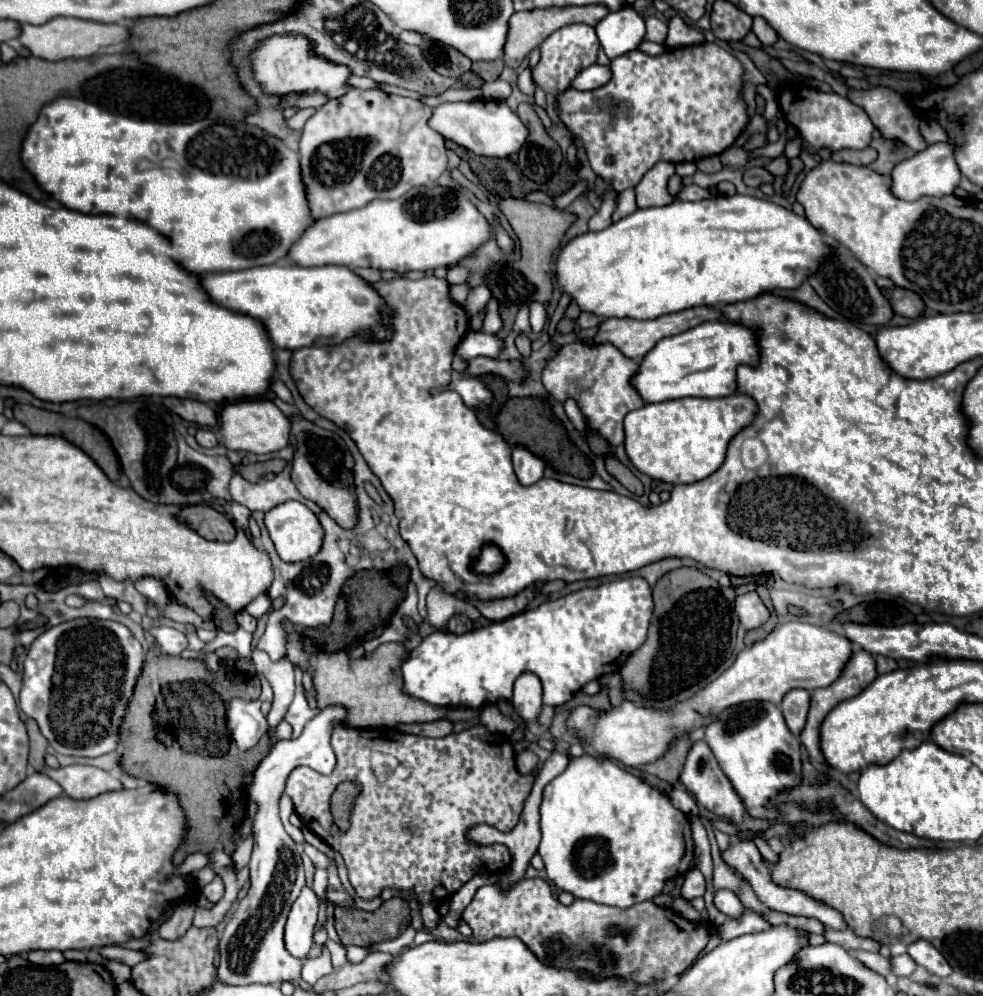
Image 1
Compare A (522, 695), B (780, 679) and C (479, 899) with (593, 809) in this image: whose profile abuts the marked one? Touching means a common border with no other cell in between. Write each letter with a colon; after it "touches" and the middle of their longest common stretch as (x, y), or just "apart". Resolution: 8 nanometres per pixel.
A: apart
B: touches (594, 755)
C: touches (635, 903)

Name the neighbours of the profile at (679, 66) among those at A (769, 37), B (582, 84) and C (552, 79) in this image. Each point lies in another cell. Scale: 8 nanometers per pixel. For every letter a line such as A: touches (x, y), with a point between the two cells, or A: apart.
A: apart
B: touches (597, 87)
C: touches (560, 118)

